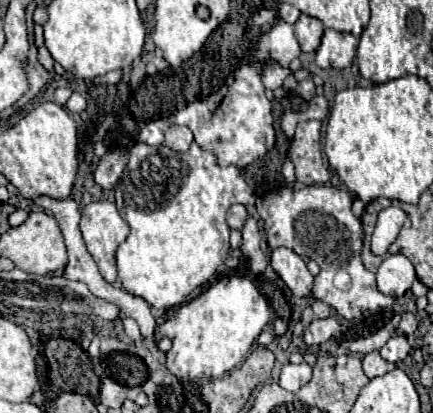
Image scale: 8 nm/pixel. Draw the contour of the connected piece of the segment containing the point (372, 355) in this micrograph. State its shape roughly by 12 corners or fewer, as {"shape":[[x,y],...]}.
{"shape":[[378,351],[364,355],[362,367],[368,379],[384,375],[394,365]]}

